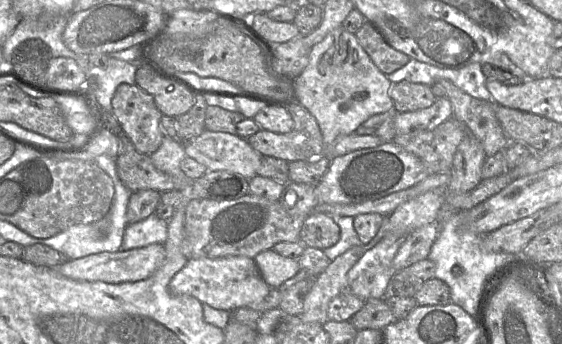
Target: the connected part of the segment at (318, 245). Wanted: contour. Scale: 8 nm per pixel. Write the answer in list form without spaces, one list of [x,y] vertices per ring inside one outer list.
[[[312,212],[304,220],[299,235],[300,243],[305,247],[324,251],[339,241],[340,229],[332,216]]]

